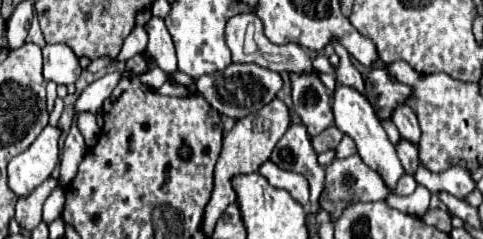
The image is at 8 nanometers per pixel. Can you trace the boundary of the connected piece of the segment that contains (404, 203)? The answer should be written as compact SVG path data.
M418 186L412 196L406 196L406 198L388 196L386 204L390 204L392 208L398 208L400 212L422 216L428 210L428 204L430 204L430 192L424 186Z

